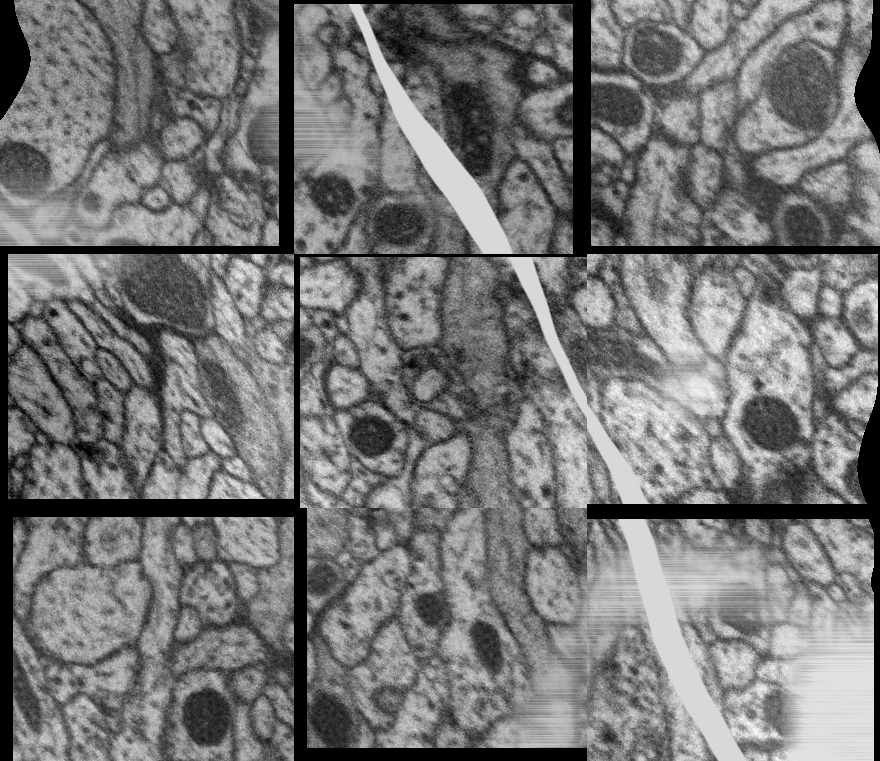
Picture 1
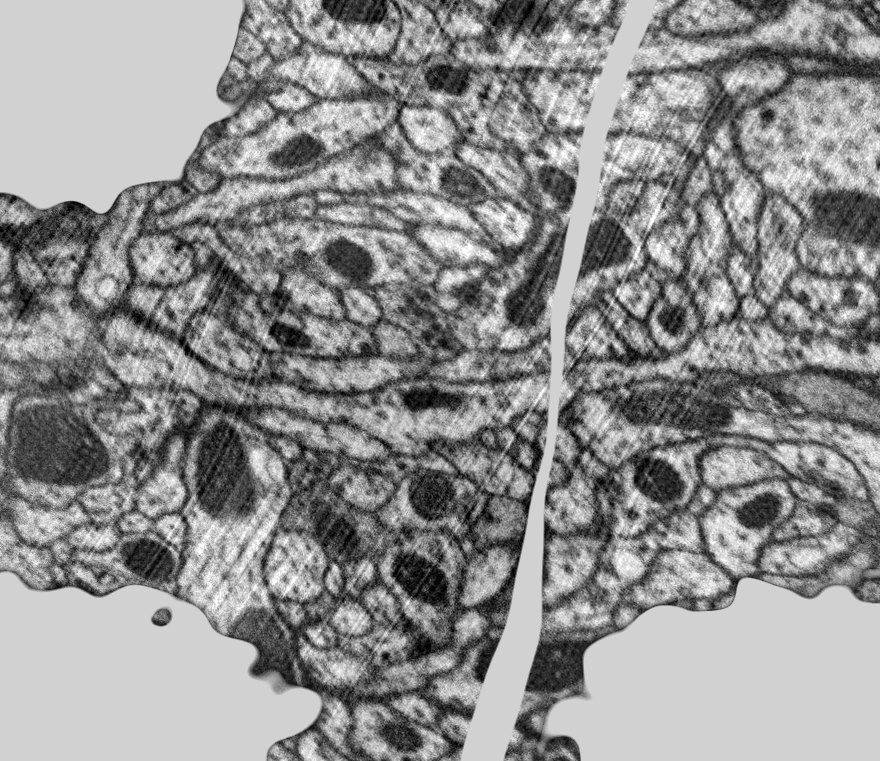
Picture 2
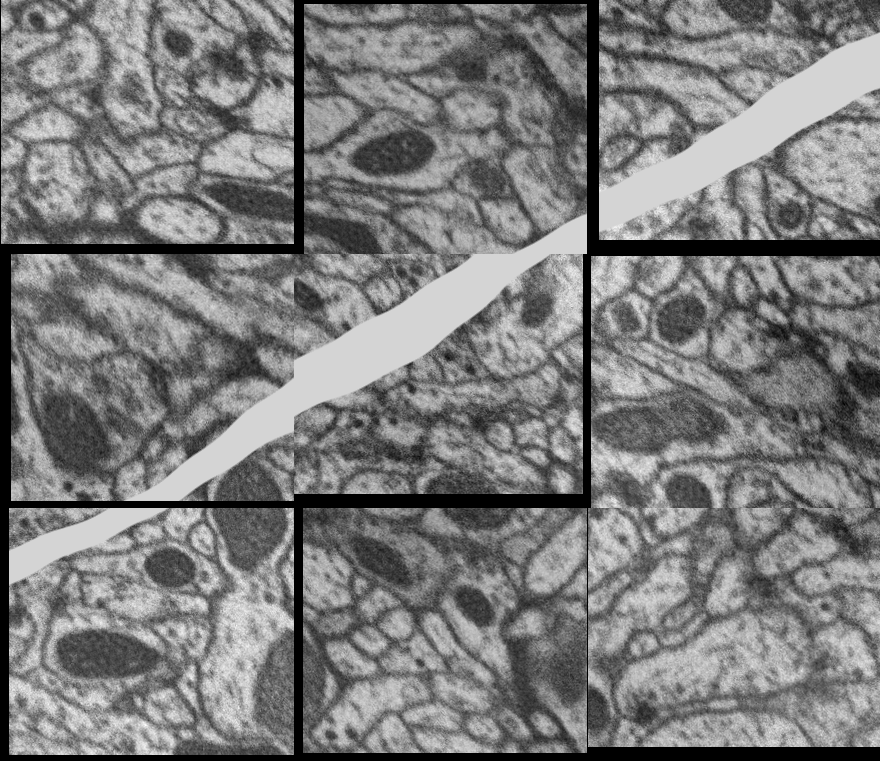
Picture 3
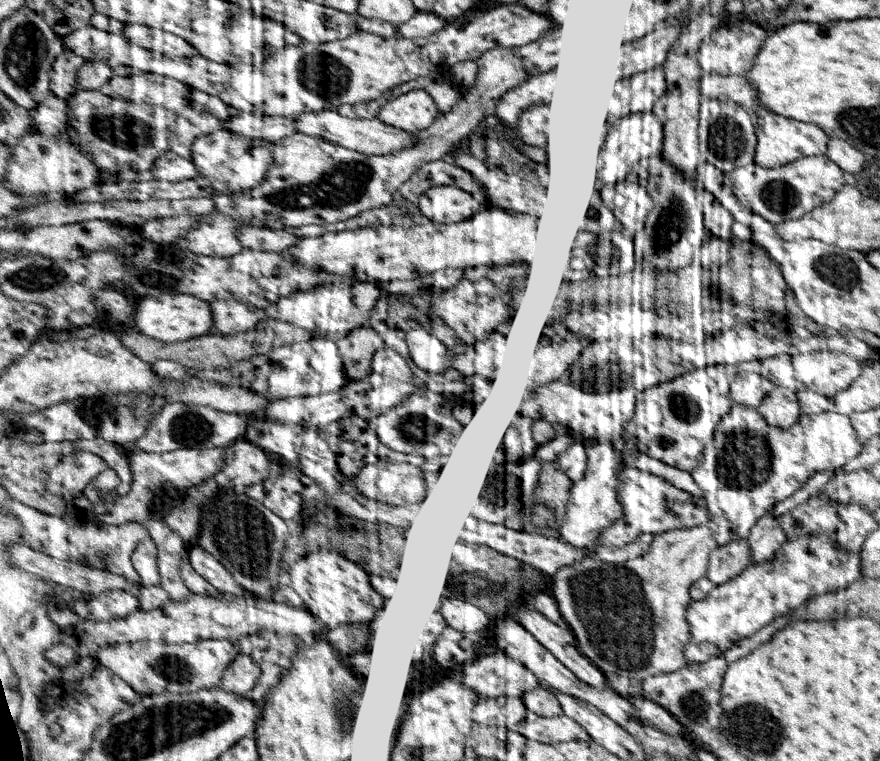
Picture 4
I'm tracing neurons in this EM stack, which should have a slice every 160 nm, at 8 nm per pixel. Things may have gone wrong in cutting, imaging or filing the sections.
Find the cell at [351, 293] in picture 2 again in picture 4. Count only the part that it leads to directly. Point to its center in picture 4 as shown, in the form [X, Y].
[357, 348]

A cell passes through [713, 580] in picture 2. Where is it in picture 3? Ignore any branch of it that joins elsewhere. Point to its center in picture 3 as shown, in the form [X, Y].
[576, 680]

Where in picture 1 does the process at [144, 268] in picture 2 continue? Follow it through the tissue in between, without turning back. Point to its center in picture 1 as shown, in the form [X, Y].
[551, 583]

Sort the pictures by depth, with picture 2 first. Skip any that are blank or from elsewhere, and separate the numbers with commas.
2, 3, 4, 1

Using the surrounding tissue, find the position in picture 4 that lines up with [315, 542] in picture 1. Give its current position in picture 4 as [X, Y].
[286, 525]

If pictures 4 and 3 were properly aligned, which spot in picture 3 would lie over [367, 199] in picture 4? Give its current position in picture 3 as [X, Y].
[425, 179]

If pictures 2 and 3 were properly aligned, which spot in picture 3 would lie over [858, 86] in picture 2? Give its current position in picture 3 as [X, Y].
[860, 122]

